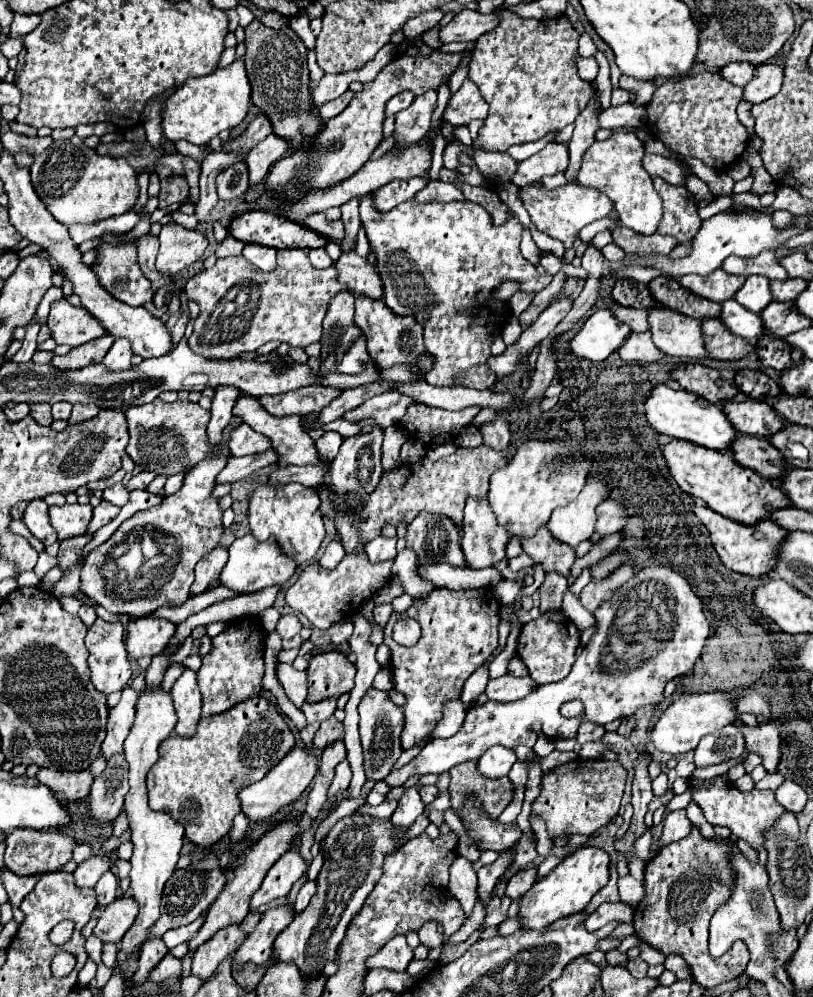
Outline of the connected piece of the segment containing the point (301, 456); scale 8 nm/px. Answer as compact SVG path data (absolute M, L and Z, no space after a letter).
M242 394L234 406L234 414L238 414L248 426L252 426L256 432L268 436L272 440L272 448L280 454L280 462L278 466L318 466L318 468L330 468L330 462L324 462L314 446L314 440L304 432L304 428L300 426L300 416L284 416L284 418L276 418L272 414L268 414L260 402L256 398L250 398L248 394Z

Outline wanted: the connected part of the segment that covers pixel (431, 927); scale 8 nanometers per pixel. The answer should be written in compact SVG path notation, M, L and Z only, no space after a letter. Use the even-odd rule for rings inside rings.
M428 922L428 926L422 926L418 930L418 936L420 936L420 942L426 944L428 948L438 948L438 946L442 946L442 940L444 940L436 922Z

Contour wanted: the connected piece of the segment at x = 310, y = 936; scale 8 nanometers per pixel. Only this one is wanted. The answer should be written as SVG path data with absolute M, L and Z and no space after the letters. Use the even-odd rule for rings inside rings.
M350 814L332 826L322 846L324 866L318 876L318 892L312 896L310 906L296 914L292 924L278 934L274 942L276 962L296 964L302 978L308 980L322 976L328 962L336 962L338 946L346 936L348 922L360 912L360 906L380 880L384 858L400 846L400 842L392 838L392 832L396 830L398 828L394 828L390 820L374 820L358 814Z

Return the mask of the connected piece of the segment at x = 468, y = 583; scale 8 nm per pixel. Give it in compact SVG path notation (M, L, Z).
M426 564L420 566L422 578L434 582L436 588L450 588L450 590L468 590L468 588L482 588L495 586L502 576L496 568L474 569L468 566L450 566L450 564Z

